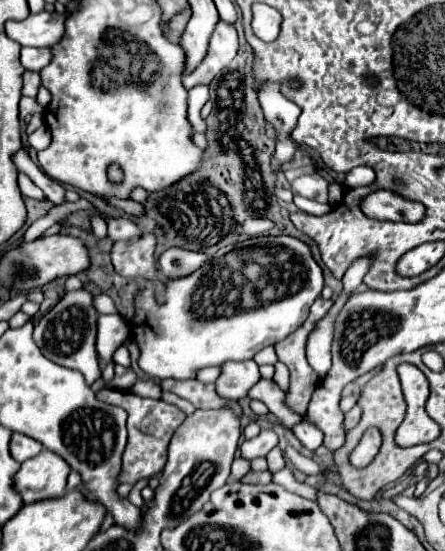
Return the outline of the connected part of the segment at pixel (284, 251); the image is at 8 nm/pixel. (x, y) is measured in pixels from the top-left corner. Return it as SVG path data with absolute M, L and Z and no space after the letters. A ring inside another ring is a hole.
M288 235L250 237L234 247L224 247L198 271L182 279L164 279L166 303L158 305L154 293L144 289L136 297L136 313L130 320L132 335L140 347L138 367L156 379L190 379L202 367L220 367L226 361L252 359L266 345L276 345L280 339L296 331L310 313L310 305L324 287L324 275L314 261L310 247ZM236 263L242 263L236 275Z

